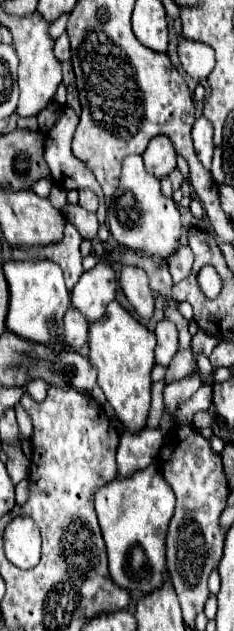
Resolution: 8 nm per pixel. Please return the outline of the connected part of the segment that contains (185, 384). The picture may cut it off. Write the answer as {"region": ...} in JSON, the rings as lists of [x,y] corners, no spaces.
{"region":[[[197,376],[179,380],[179,382],[171,382],[169,386],[165,386],[165,390],[163,390],[163,402],[169,408],[171,416],[173,416],[175,408],[177,408],[177,404],[183,402],[183,400],[189,400],[197,392],[199,386],[201,386],[201,382],[199,382]]]}

